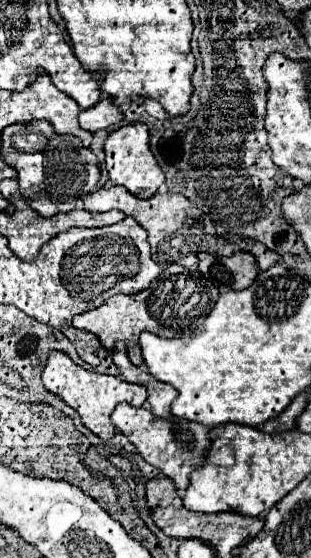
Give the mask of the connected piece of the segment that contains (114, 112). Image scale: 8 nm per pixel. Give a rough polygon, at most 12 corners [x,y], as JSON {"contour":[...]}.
{"contour":[[111,97],[79,113],[87,131],[99,131],[123,119]]}

